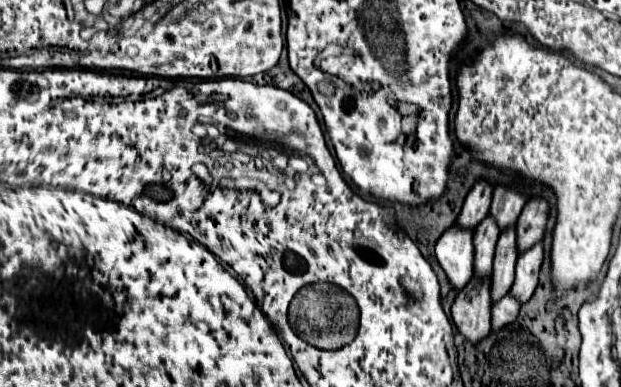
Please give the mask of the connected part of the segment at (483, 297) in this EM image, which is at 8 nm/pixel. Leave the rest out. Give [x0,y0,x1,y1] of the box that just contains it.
[451,279,491,345]

